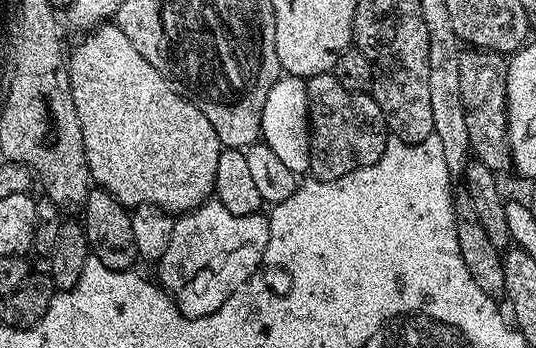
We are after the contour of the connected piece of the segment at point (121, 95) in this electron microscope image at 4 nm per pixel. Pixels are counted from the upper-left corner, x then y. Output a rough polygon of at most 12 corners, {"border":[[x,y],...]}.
{"border":[[118,23],[72,52],[92,181],[182,214],[215,190],[217,130]]}

